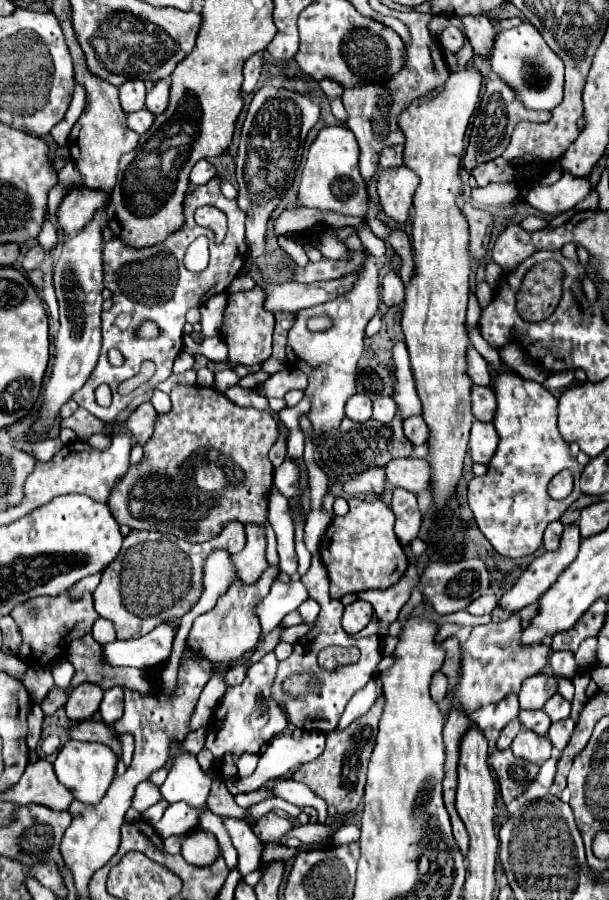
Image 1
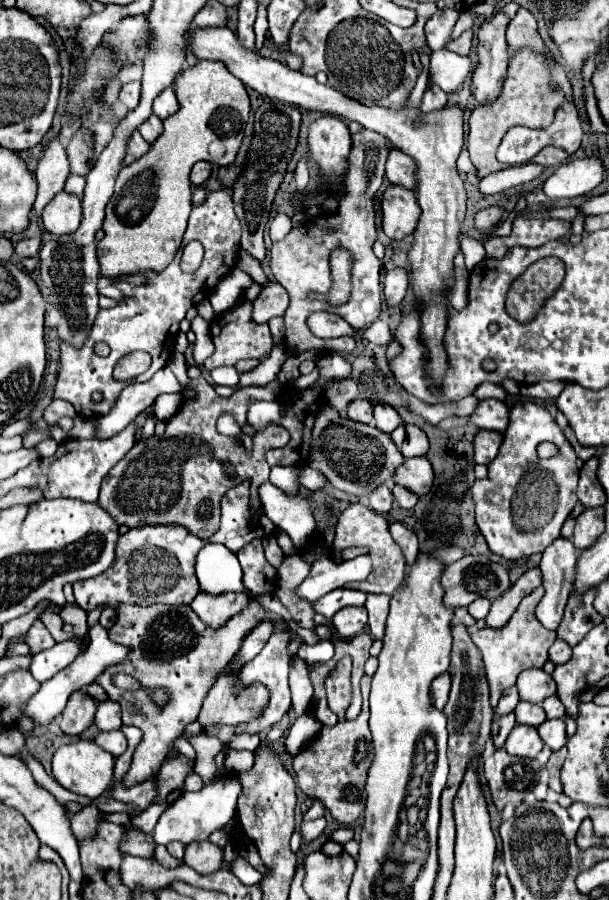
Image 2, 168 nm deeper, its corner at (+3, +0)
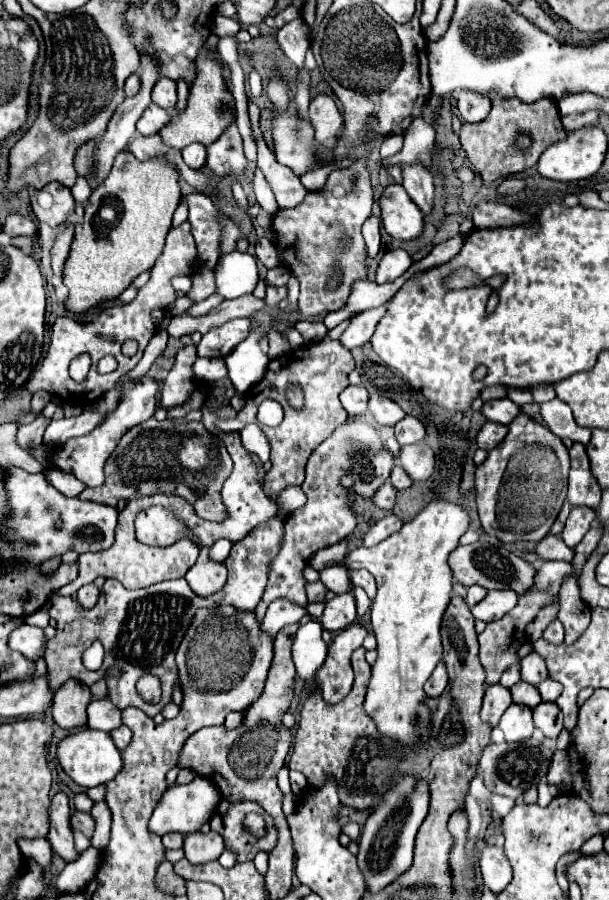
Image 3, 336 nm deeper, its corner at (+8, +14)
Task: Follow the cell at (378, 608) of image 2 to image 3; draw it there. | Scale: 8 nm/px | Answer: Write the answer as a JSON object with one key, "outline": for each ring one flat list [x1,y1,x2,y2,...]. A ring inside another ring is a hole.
{"outline":[[354,588,354,596,356,596,356,604,358,604,358,618,362,618,370,610,372,600,364,592,364,588]]}

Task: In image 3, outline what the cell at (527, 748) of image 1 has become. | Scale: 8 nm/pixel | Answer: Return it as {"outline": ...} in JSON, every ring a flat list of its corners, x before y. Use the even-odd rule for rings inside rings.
{"outline":[[512,704,504,716,500,718,500,730,504,732,504,738,508,742,522,742,532,736,534,722,532,722,532,710,528,706]]}

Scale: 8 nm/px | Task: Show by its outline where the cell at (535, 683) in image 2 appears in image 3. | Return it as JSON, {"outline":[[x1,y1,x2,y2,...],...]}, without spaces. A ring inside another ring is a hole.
{"outline":[[530,652,528,656,524,656,520,666,522,666,522,680,528,682,528,684,538,686,542,680,548,678,548,670,546,670,544,658,540,654,536,654,536,652]]}

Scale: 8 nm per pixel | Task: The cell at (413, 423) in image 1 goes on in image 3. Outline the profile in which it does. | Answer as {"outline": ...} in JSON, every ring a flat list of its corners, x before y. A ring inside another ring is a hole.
{"outline":[[414,416,402,418,394,428,396,428,396,438,398,438,398,442,400,442,402,446,404,446,404,444,416,444,416,442,420,442,420,440,424,438,424,434,426,434,424,424,422,424,418,418,414,418]]}

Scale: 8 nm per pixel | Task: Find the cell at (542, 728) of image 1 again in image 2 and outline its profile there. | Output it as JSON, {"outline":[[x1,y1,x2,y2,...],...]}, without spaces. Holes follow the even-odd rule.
{"outline":[[519,702,517,704,515,716,517,716,519,724,527,724,527,726,535,726,535,728,547,720,547,716,545,716,545,712,543,712,541,706,527,704,527,702]]}

